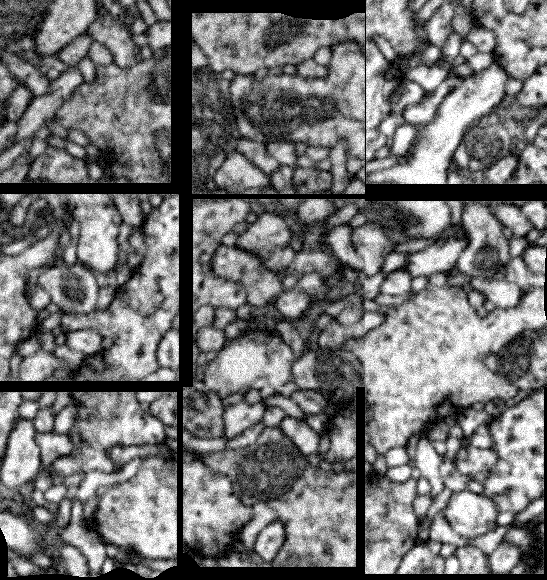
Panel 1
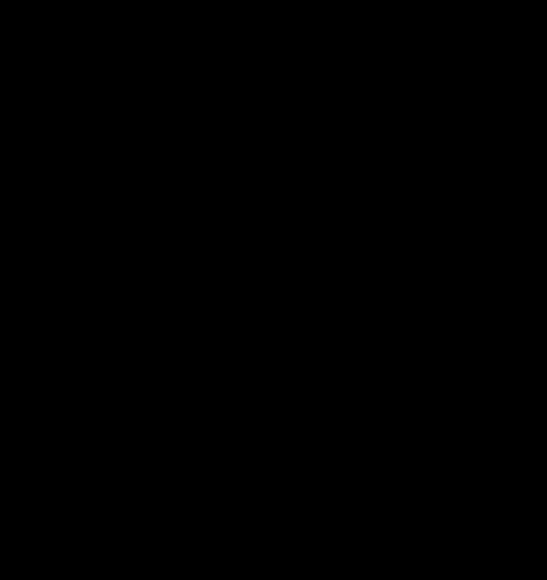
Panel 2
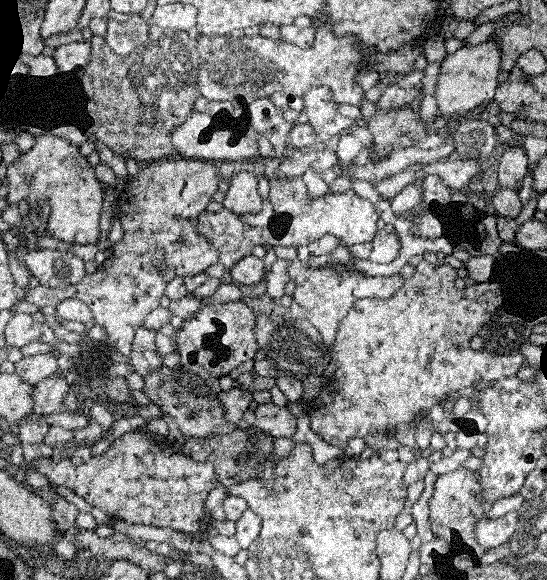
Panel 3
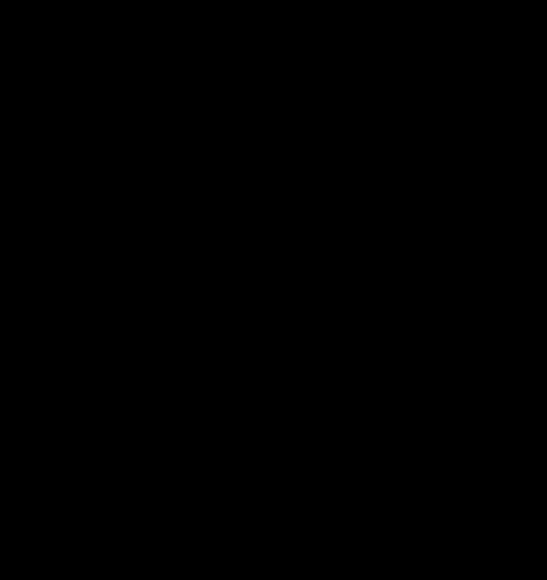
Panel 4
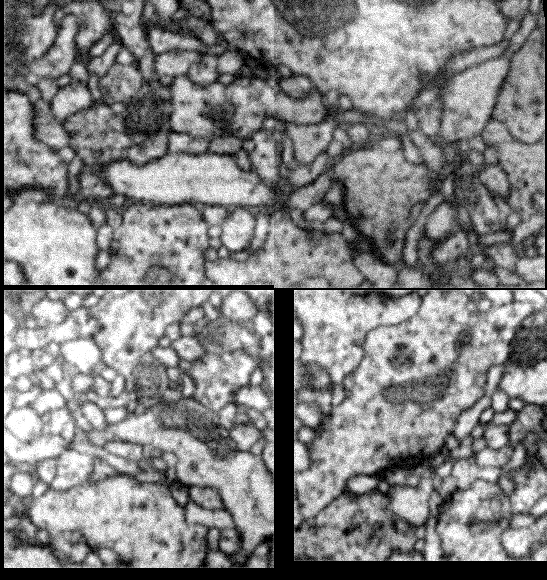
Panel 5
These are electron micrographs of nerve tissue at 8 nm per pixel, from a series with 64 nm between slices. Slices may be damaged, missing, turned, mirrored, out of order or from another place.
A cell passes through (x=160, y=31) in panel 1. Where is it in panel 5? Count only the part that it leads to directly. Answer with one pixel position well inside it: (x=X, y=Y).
(x=175, y=63)

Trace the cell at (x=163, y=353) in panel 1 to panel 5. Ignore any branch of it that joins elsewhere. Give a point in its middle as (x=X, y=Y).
(x=167, y=357)

